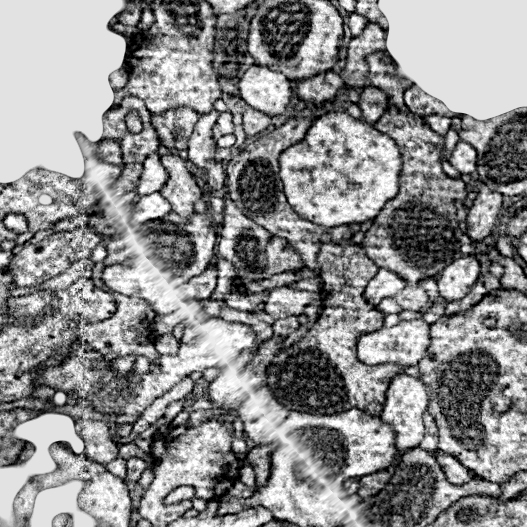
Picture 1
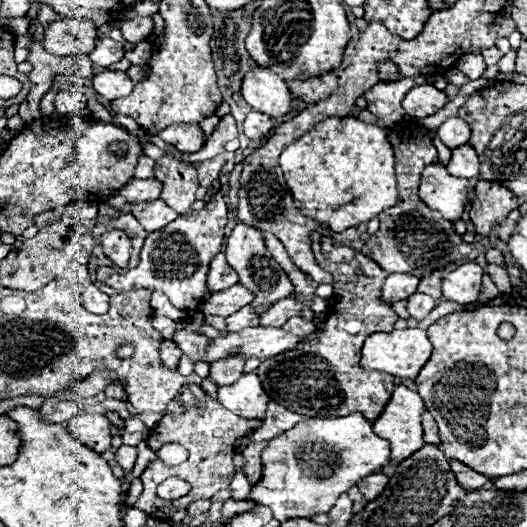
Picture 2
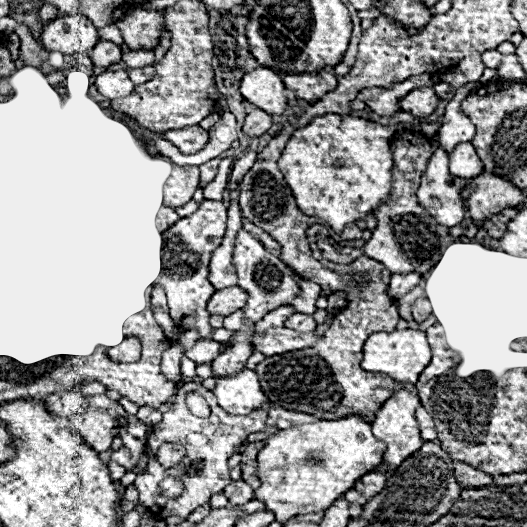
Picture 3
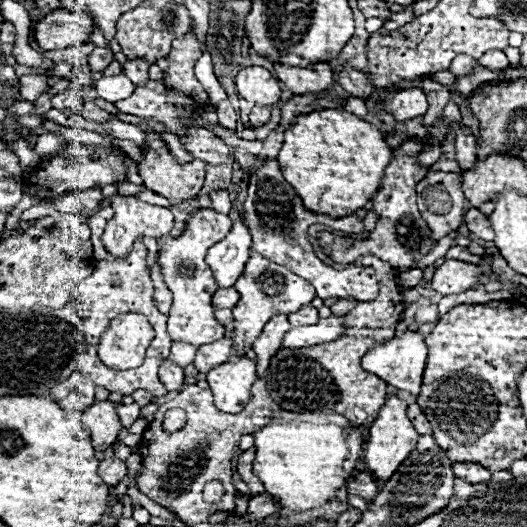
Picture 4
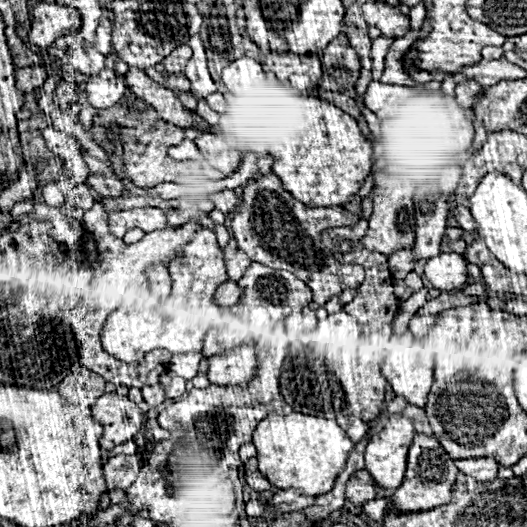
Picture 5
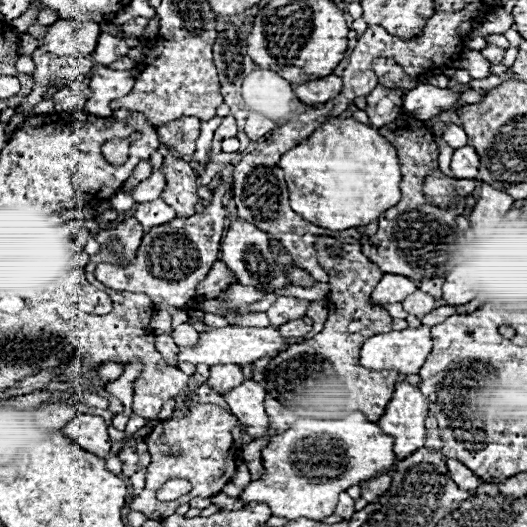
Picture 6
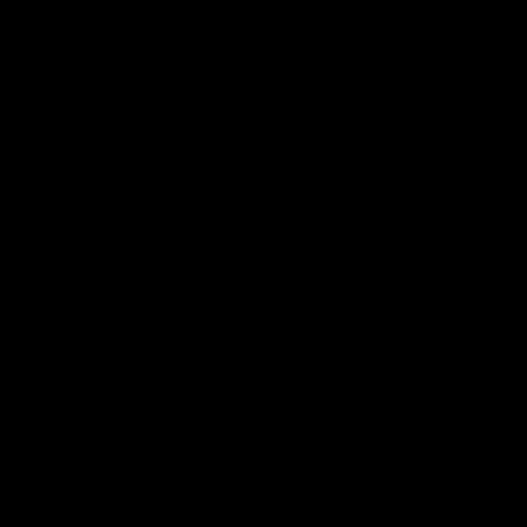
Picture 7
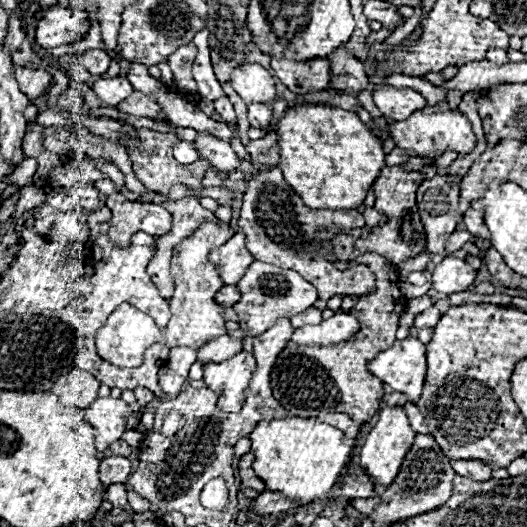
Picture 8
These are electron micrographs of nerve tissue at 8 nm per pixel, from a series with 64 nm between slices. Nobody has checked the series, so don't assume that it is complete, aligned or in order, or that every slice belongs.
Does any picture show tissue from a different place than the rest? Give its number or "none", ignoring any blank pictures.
none

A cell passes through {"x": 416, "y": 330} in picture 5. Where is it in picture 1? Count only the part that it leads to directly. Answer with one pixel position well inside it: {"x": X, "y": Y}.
{"x": 412, "y": 298}

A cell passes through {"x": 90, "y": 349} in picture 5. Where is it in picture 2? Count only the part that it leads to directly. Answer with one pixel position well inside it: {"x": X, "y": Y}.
{"x": 23, "y": 344}

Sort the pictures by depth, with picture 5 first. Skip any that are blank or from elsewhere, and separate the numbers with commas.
5, 8, 4, 3, 2, 6, 1

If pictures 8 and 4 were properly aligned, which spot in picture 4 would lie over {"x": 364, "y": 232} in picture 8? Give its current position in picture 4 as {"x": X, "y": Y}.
{"x": 364, "y": 232}

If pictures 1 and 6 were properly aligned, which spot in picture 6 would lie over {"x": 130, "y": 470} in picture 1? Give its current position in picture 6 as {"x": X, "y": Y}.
{"x": 126, "y": 465}

